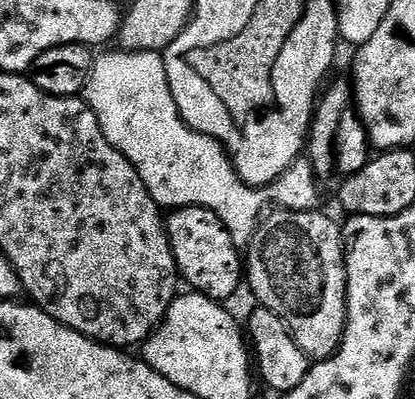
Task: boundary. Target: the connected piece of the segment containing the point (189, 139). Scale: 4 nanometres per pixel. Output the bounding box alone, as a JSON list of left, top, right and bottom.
[84,50,322,249]

